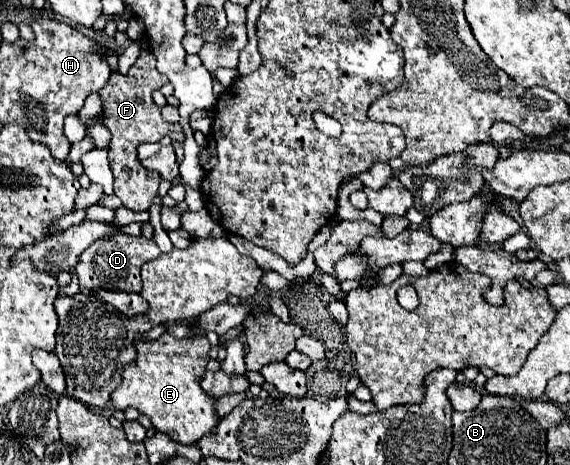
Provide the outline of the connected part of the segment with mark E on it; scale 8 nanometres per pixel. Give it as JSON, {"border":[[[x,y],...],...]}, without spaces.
{"border":[[[165,333],[153,341],[143,339],[135,347],[137,359],[133,365],[125,367],[121,385],[111,395],[113,407],[121,411],[125,407],[137,407],[139,413],[151,419],[157,431],[183,445],[193,445],[203,435],[211,433],[219,423],[215,415],[215,399],[211,399],[199,385],[199,375],[205,375],[205,365],[209,361],[211,345],[207,337],[177,339]]]}

